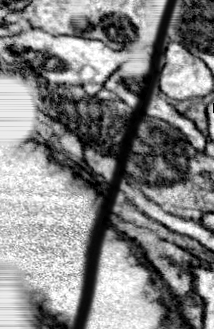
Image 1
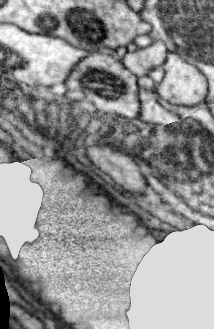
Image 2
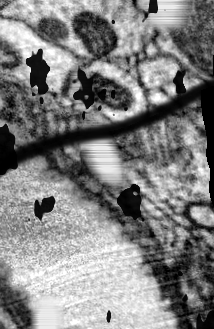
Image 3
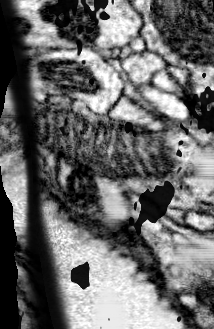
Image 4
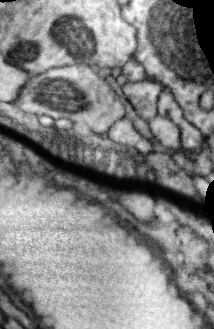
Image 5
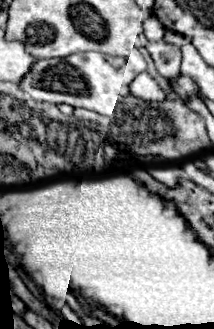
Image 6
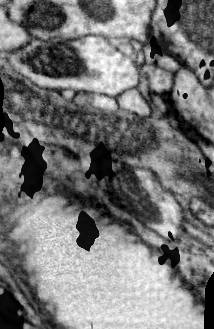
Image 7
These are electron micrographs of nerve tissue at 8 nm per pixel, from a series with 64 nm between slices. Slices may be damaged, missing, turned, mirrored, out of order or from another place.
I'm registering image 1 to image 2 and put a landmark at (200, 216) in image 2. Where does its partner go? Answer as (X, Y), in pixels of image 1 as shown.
(175, 217)

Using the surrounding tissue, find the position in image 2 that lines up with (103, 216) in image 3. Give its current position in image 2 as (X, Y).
(136, 229)

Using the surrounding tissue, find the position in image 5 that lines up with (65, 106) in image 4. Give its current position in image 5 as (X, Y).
(70, 130)

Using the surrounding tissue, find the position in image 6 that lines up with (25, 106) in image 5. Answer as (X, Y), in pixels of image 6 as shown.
(46, 92)

